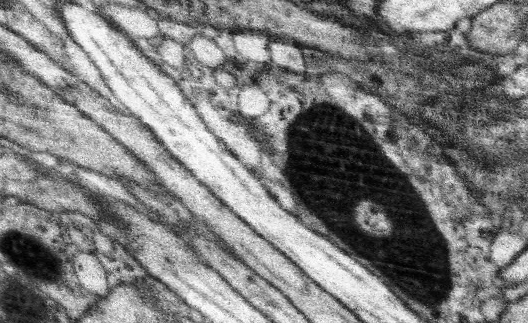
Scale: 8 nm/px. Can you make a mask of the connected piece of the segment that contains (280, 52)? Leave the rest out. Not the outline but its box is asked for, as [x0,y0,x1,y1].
[268,37,310,75]

